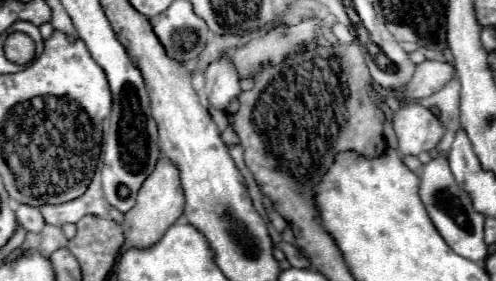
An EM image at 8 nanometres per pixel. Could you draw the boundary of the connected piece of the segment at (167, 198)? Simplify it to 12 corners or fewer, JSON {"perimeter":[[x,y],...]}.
{"perimeter":[[162,156],[126,212],[124,248],[146,248],[180,218],[178,168]]}

